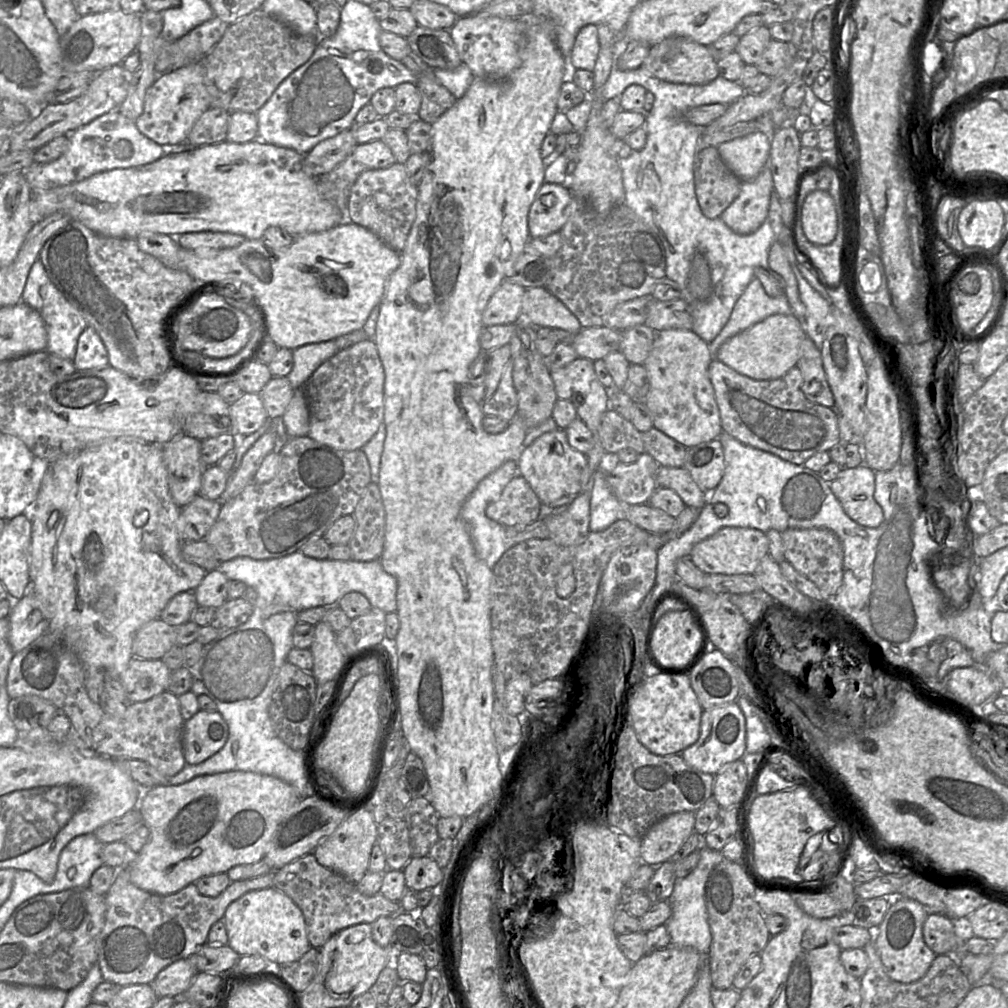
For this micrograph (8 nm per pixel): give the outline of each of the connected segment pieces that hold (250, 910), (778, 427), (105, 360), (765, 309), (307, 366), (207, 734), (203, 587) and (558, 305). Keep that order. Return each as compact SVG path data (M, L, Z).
M274 887L245 893L229 904L223 920L228 945L240 956L259 955L272 965L280 965L299 960L311 948L302 911L289 896Z
M713 358L708 372L722 430L741 443L797 465L803 465L814 454L830 451L840 443L839 414L834 408L816 404L805 397L802 374L796 366L778 379L755 380Z
M88 325L79 336L73 364L78 371L109 365L108 351L94 327Z
M754 277L735 303L726 325L713 341L708 343L712 355L731 337L774 314L792 314L786 295L769 296L761 281Z
M335 340L307 344L292 351L293 368L287 375L291 386L302 388L313 372L326 360L341 351Z
M199 710L184 722L183 753L186 764L199 764L217 753L228 739L229 729L218 711Z
M218 569L206 574L198 587L192 591L199 606L219 608L227 600L228 577Z
M545 287L526 289L522 315L533 326L559 328L572 334L582 329L578 318Z

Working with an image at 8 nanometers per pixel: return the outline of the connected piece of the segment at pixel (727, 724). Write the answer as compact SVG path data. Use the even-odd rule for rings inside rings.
M736 702L703 710L697 741L683 750L681 756L691 767L715 775L725 765L741 759L746 752L745 717Z

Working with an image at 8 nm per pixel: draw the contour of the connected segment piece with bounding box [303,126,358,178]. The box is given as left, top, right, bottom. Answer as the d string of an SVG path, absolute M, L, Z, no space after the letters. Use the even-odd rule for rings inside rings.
M352 126L350 129L320 142L305 154L304 171L313 178L332 171L351 154L357 144Z

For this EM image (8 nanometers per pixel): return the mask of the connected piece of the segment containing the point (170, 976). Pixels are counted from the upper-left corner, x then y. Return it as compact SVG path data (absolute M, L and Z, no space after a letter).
M188 958L180 959L162 969L150 985L158 998L165 996L180 998L197 973Z

